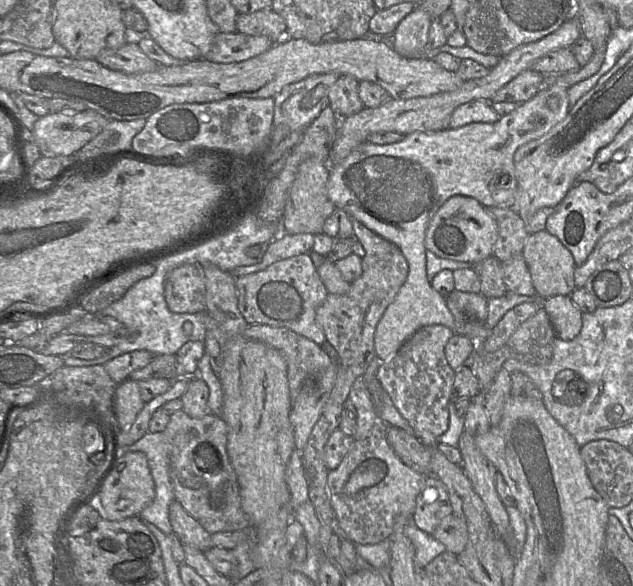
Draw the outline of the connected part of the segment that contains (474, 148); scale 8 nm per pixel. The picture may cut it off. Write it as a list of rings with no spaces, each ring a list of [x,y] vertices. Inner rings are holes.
[[[543,86],[530,100],[521,103],[513,112],[495,123],[470,123],[457,129],[435,132],[413,132],[397,143],[375,145],[363,143],[343,161],[330,166],[327,194],[337,209],[344,210],[352,219],[396,245],[405,256],[409,272],[394,301],[387,307],[374,334],[376,355],[381,363],[391,359],[401,346],[419,329],[430,325],[454,326],[454,317],[446,305],[445,297],[434,290],[426,274],[425,236],[429,223],[438,209],[456,195],[476,199],[485,208],[512,208],[517,199],[514,154],[516,150],[548,133],[565,119],[569,107],[568,89],[560,86]],[[550,97],[559,97],[557,110],[547,107]]]

